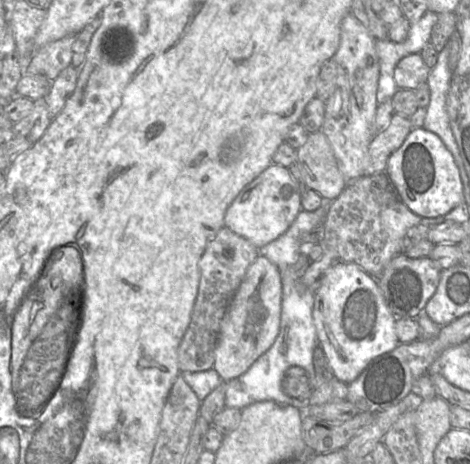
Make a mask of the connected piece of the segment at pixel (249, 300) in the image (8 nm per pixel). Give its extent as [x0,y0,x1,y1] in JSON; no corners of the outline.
[213,255,282,382]

